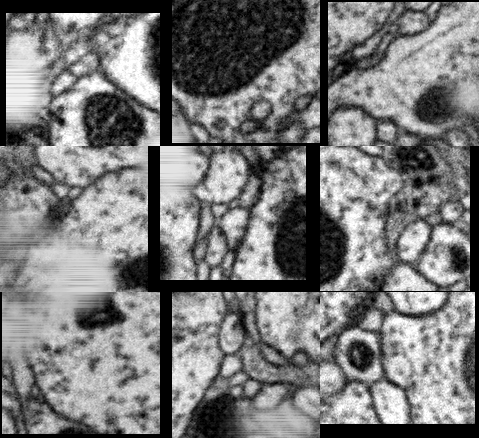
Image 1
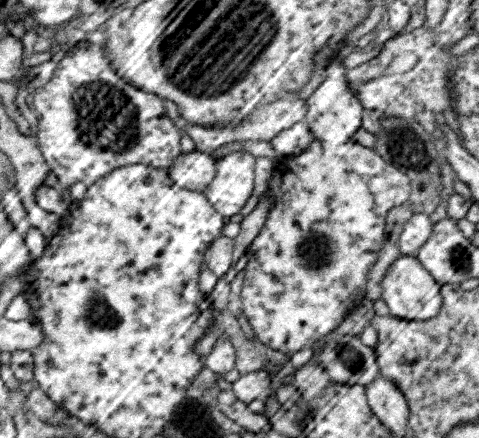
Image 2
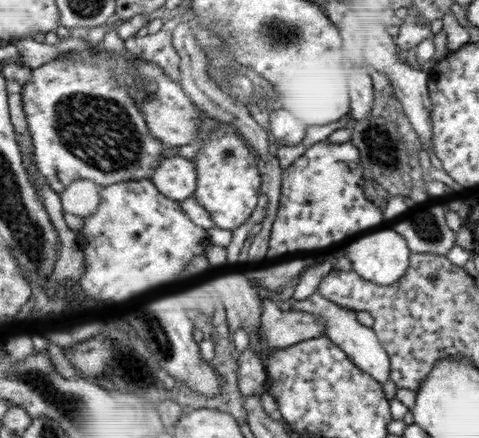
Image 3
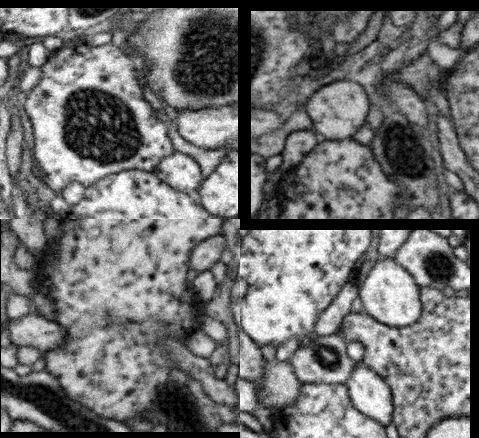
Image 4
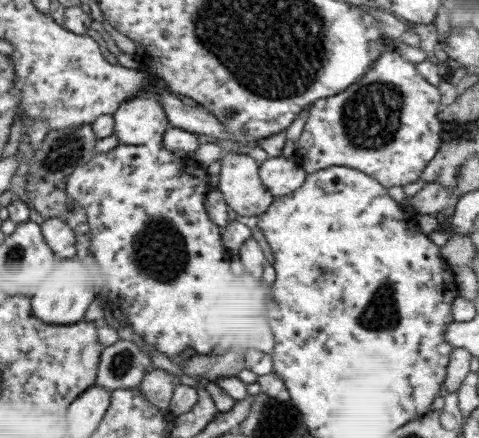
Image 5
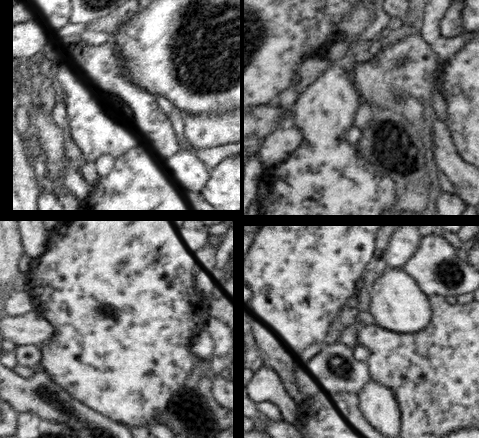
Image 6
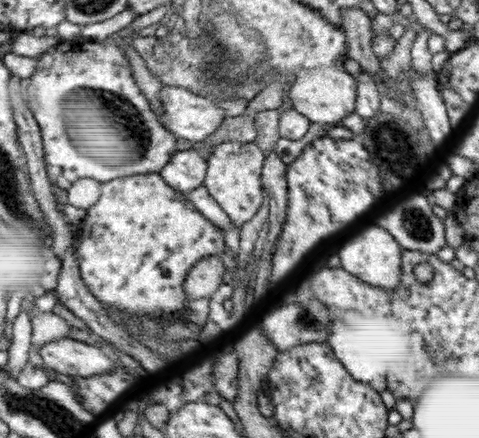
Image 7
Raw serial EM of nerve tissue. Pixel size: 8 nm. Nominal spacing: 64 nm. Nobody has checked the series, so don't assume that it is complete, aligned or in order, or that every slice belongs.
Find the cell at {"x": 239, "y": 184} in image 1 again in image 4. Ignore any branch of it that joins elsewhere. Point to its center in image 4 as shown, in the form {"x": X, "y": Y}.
{"x": 226, "y": 193}

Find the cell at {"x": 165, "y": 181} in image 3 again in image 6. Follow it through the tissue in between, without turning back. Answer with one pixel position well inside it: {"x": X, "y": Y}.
{"x": 183, "y": 170}

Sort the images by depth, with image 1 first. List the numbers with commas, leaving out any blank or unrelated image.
1, 5, 2, 6, 4, 7, 3

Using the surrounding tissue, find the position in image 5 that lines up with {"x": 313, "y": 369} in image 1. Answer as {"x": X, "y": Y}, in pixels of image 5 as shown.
{"x": 177, "y": 369}

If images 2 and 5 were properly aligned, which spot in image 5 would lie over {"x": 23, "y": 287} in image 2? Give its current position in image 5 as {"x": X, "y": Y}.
{"x": 455, "y": 287}

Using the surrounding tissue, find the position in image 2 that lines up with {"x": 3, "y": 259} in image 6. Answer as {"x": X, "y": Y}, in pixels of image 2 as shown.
{"x": 4, "y": 263}

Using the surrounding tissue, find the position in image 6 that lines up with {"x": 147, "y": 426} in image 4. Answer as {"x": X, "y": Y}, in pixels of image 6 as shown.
{"x": 150, "y": 423}

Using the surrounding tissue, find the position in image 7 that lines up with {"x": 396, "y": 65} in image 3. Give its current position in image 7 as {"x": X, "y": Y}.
{"x": 401, "y": 61}

